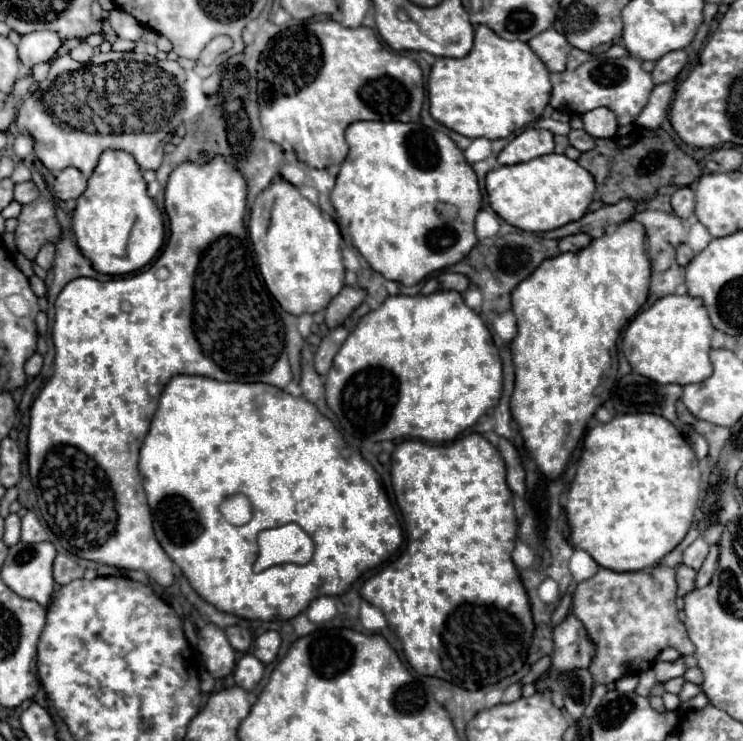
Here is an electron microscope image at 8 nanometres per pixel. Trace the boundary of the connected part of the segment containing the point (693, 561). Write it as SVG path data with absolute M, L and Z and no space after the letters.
M698 537L698 539L684 551L684 561L682 561L682 563L686 563L686 565L692 567L692 569L700 569L702 563L704 563L704 559L706 559L706 555L708 555L708 551L710 551L710 545L704 541L704 537Z

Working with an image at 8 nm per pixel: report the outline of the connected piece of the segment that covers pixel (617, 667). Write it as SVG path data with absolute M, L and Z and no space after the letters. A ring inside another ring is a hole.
M656 567L656 569L644 569L644 571L628 571L628 573L616 573L612 569L600 569L594 577L582 581L574 591L574 607L572 613L586 625L592 641L596 643L596 657L590 665L590 673L594 675L594 683L614 683L624 673L640 673L654 665L656 655L666 649L674 647L680 651L680 655L692 655L694 645L688 639L686 627L678 621L678 609L676 609L676 567Z

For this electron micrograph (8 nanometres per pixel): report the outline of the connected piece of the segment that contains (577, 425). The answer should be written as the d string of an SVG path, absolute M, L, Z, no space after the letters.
M626 221L612 235L594 239L578 253L560 253L542 261L542 265L512 291L512 311L518 319L518 335L510 345L516 369L510 411L538 471L552 481L562 475L588 421L610 395L618 369L616 341L622 327L626 327L644 305L648 283L650 261L646 255L644 227L636 221Z

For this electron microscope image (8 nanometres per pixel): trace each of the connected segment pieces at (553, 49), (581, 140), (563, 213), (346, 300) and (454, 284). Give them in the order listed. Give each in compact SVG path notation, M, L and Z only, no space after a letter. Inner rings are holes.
M554 29L542 31L538 37L530 39L528 45L532 51L540 57L540 61L548 67L550 73L560 73L566 69L566 57L570 51L570 45L564 35L560 35Z
M572 129L568 133L568 139L570 139L570 145L576 147L578 151L590 151L594 147L594 137L590 137L584 129Z
M550 153L526 163L502 165L486 175L486 191L490 207L510 225L532 233L558 229L578 221L592 203L594 177L566 155Z
M344 285L344 289L338 293L338 297L334 297L334 301L330 301L330 305L326 307L326 315L324 315L324 323L328 329L334 329L338 325L342 325L342 321L366 299L366 289L362 287L350 287Z
M442 273L438 277L440 281L440 289L442 291L448 291L448 289L454 289L454 291L466 291L470 287L470 279L462 273Z

